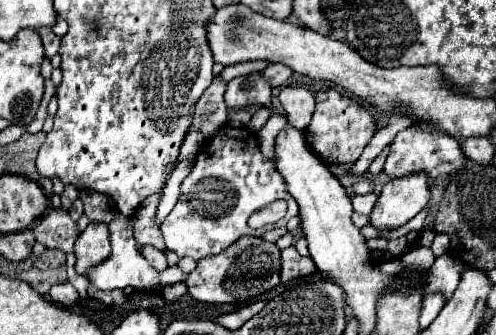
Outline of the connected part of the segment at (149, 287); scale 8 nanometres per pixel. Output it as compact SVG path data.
M116 215L114 221L108 225L108 229L110 229L112 255L104 263L100 263L98 267L94 267L88 273L90 283L96 289L102 289L102 291L108 291L108 289L126 289L126 287L132 287L136 291L154 291L154 289L158 289L158 285L160 285L158 275L160 273L154 267L150 267L150 263L138 253L136 239L134 239L132 227L130 227L130 219L124 217L124 215Z

